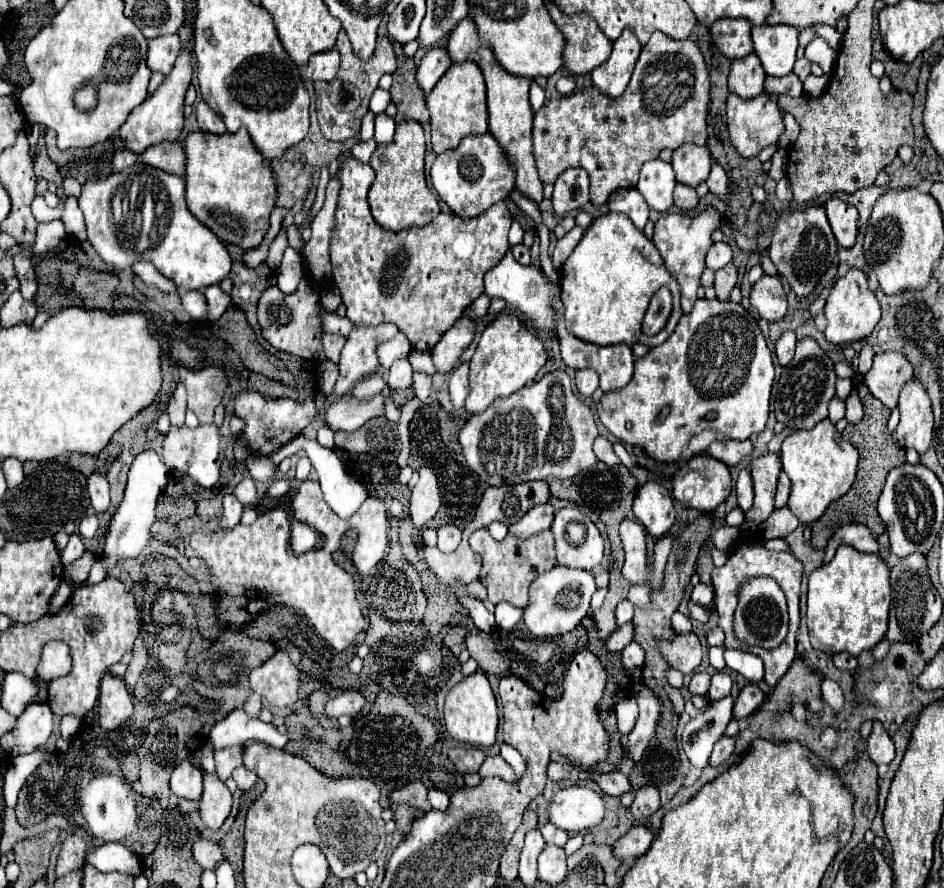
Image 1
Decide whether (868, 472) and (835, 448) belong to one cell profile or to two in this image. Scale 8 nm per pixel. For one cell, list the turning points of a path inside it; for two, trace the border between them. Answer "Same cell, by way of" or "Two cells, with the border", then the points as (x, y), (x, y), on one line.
Two cells, with the border (827, 510), (837, 499), (840, 499), (847, 491), (850, 491), (850, 488), (856, 483), (859, 452), (854, 445), (843, 439), (842, 433)

